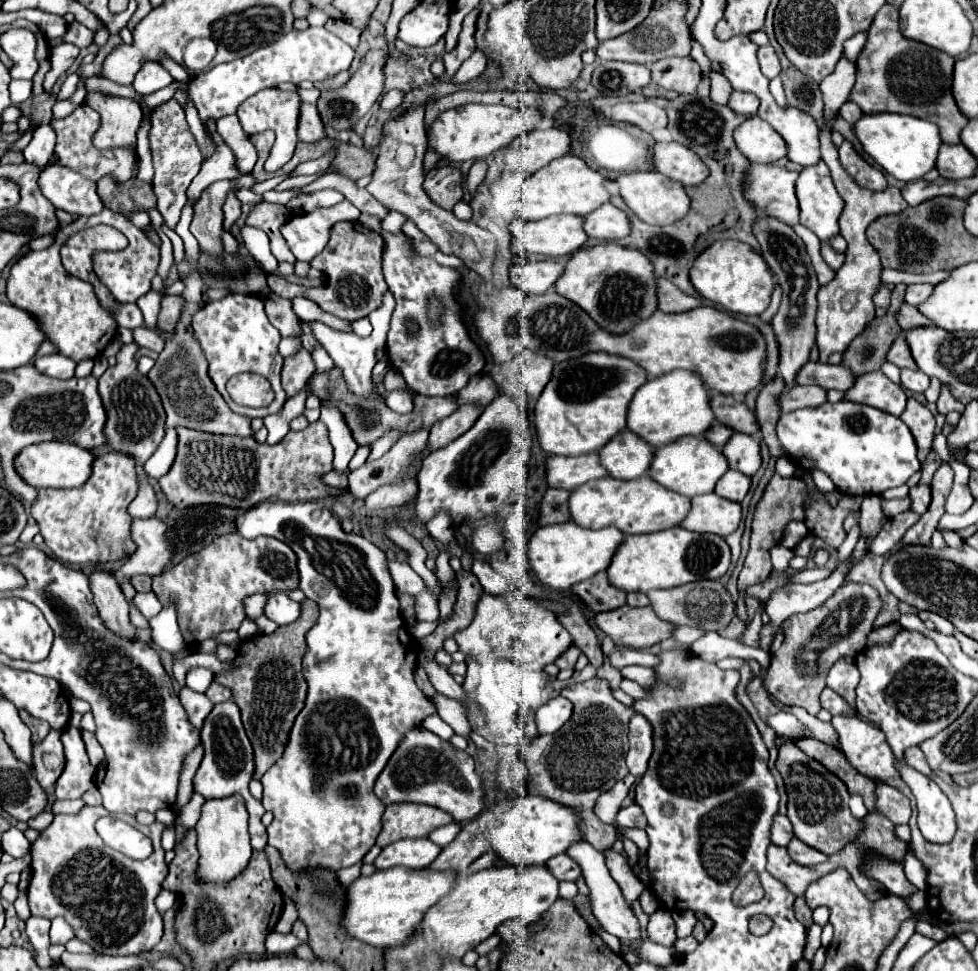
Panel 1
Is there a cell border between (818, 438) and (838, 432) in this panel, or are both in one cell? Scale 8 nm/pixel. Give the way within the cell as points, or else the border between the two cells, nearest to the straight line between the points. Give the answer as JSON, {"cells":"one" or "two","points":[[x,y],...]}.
{"cells":"one","points":[[827,439]]}

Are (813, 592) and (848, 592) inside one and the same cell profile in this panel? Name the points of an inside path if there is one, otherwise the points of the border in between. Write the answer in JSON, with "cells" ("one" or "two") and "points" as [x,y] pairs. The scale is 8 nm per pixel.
{"cells":"two","points":[[785,620],[791,617],[791,615],[812,611],[815,607],[819,607],[829,597],[832,597],[833,593],[847,579]]}

